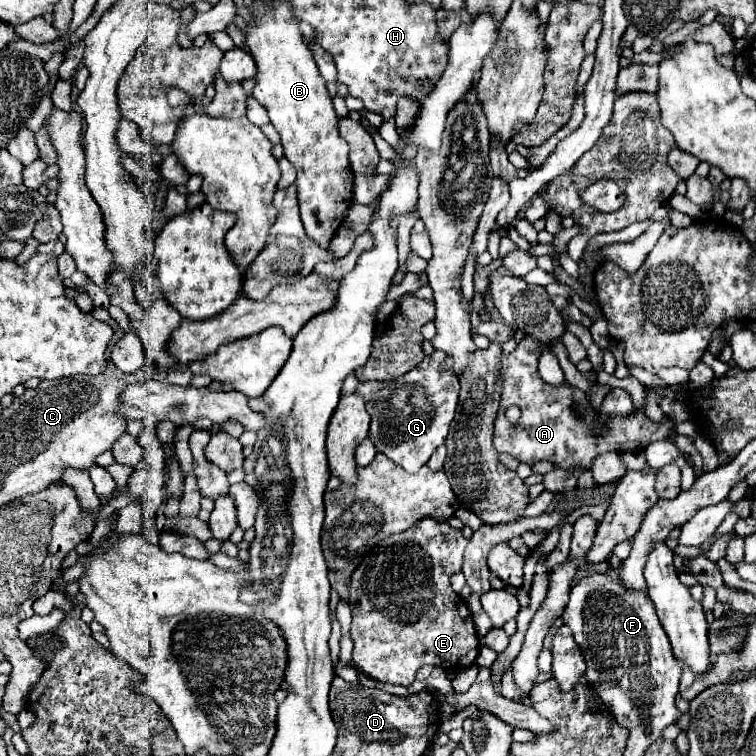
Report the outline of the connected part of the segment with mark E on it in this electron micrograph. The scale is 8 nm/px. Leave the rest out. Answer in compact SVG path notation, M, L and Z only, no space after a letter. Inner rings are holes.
M420 519L408 531L382 539L372 551L364 555L350 581L350 637L354 641L352 661L358 671L382 683L410 687L414 683L416 671L422 665L450 665L450 671L460 671L476 661L480 643L472 613L468 611L466 601L458 593L454 593L450 585L450 577L462 571L466 543L468 541L462 537L462 531L452 529L450 525L446 525L446 521Z

